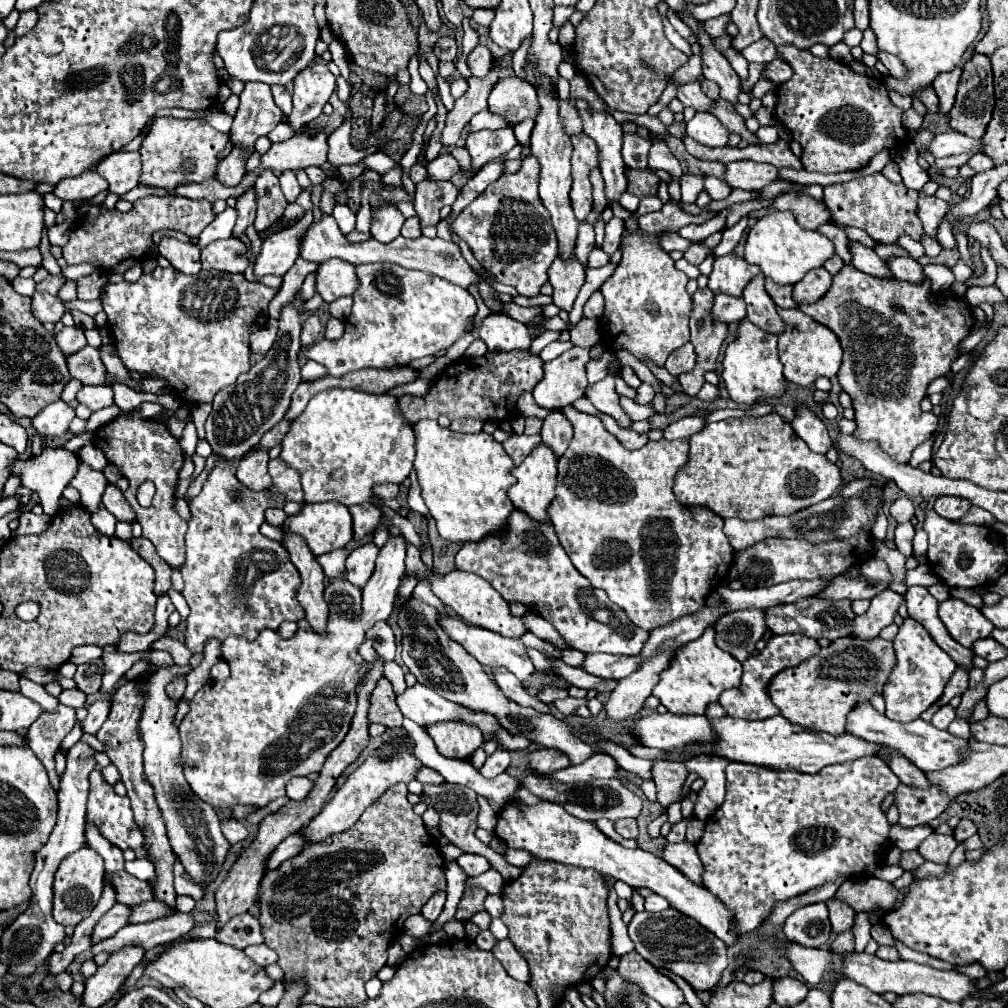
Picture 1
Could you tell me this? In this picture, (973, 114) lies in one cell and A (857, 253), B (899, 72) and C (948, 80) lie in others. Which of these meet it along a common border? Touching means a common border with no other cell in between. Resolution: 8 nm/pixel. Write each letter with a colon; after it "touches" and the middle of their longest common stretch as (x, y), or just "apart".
A: apart
B: apart
C: touches (956, 91)

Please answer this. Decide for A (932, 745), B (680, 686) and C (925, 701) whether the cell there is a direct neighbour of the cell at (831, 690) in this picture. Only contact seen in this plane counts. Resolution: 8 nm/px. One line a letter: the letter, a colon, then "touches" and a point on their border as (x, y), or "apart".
A: touches (851, 711)
B: apart
C: touches (894, 666)

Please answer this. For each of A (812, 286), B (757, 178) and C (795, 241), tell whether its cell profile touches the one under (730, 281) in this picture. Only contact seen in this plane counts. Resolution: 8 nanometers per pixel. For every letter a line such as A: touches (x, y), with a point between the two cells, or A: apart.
A: apart
B: apart
C: touches (753, 264)

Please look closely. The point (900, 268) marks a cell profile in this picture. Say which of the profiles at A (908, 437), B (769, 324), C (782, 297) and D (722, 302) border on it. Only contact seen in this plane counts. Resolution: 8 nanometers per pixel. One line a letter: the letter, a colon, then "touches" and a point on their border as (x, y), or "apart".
A: touches (909, 282)
B: apart
C: apart
D: apart

